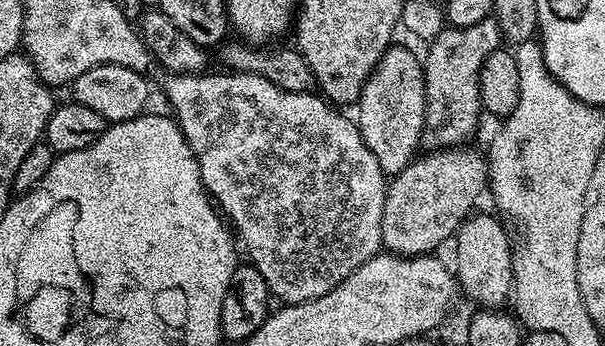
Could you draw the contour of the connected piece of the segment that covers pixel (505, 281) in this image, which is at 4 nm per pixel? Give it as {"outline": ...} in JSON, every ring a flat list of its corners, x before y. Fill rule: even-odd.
{"outline":[[471,214,458,227,454,244,454,264,452,271,457,285,466,291,470,300,475,300,478,306,485,306,495,310,501,309,502,304,511,299,514,291,514,253,510,236,506,228,497,220,499,217,478,216]]}

